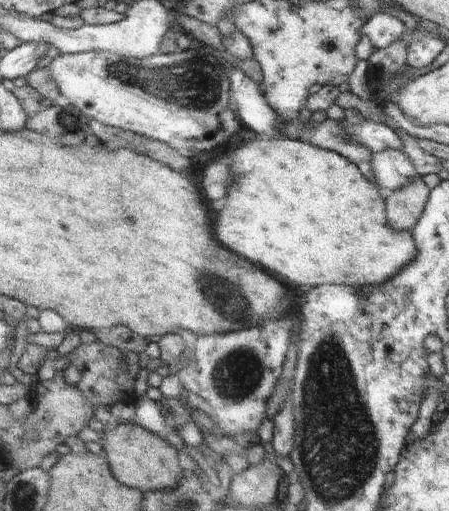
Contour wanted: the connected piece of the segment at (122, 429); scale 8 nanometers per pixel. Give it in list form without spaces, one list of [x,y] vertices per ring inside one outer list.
[[[120,420],[108,425],[102,436],[104,455],[108,459],[113,477],[119,483],[141,491],[157,491],[175,487],[177,481],[183,477],[179,457],[183,458],[177,453],[175,446],[143,426]]]

